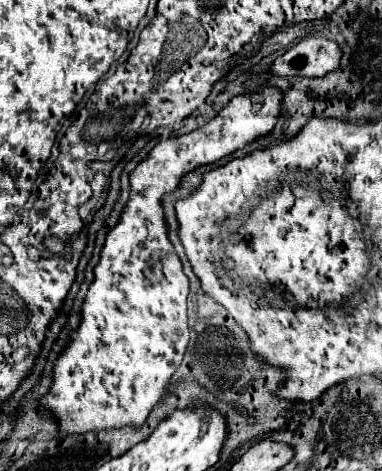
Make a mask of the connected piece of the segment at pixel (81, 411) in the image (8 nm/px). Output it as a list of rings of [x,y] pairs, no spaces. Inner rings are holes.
[[[265,86],[259,92],[235,96],[209,124],[197,128],[183,136],[163,136],[147,154],[145,160],[129,174],[129,202],[121,212],[119,222],[107,232],[103,250],[99,254],[97,266],[93,266],[93,282],[89,284],[87,296],[81,306],[81,322],[77,330],[71,332],[65,350],[57,356],[53,364],[53,384],[45,396],[39,398],[39,406],[49,410],[57,424],[59,436],[83,434],[91,430],[123,428],[123,426],[143,426],[155,404],[165,396],[167,384],[175,370],[179,368],[183,354],[189,344],[187,328],[187,294],[189,284],[181,270],[181,262],[167,238],[167,226],[163,220],[163,210],[159,206],[163,194],[173,192],[179,178],[185,172],[201,164],[211,164],[231,152],[243,148],[257,136],[273,130],[275,120],[281,110],[281,90],[275,86]],[[159,252],[163,264],[163,278],[159,284],[149,284],[143,278],[143,268],[147,258]]]

